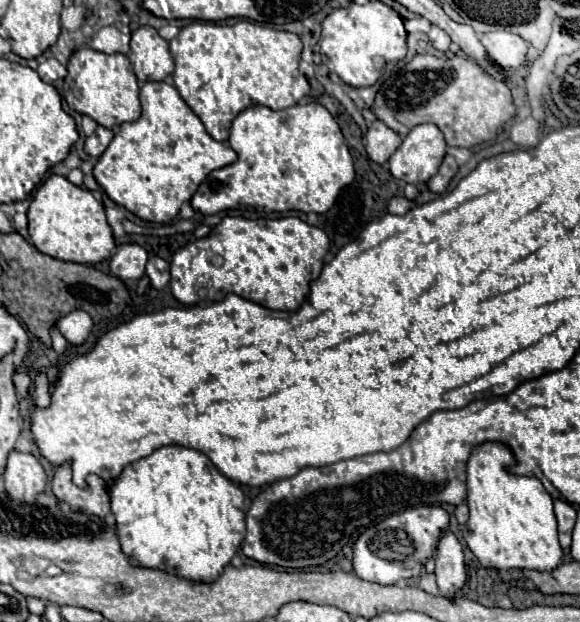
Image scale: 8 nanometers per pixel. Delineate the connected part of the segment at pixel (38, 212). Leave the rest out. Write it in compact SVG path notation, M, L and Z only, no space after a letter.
M50 175L34 193L28 209L28 231L38 251L60 261L96 265L110 259L116 247L112 229L104 215L104 207L88 189L76 187L60 175Z

